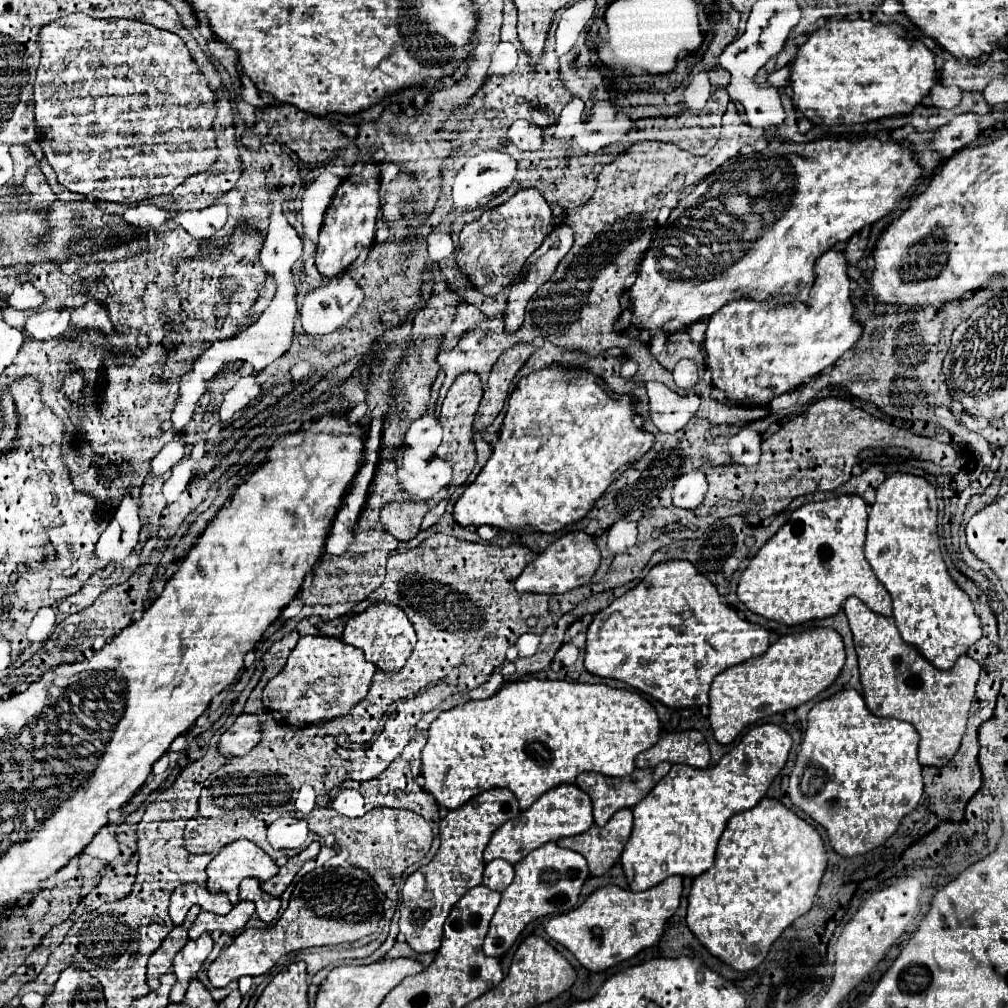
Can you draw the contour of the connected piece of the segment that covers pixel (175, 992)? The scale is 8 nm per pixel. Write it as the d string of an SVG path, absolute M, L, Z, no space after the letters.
M203 933L199 939L189 941L173 959L173 973L177 977L177 983L173 985L169 993L171 1003L181 1003L185 997L185 991L189 987L189 981L197 977L197 971L201 969L203 961L209 957L213 949L213 939L209 933Z

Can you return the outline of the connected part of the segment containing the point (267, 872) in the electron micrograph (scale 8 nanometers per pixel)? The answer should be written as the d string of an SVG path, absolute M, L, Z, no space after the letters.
M233 841L207 865L207 889L211 893L227 893L233 905L239 903L239 883L245 877L257 881L271 879L279 867L257 845L249 841Z

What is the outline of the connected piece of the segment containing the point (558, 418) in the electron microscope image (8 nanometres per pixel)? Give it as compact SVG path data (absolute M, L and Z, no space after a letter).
M553 365L529 373L511 393L499 441L493 445L493 455L455 503L455 523L461 527L489 525L503 531L555 533L565 525L581 521L618 477L618 471L631 465L631 455L643 455L653 445L655 437L635 427L633 419L633 399L623 395L615 401L603 381L589 371Z

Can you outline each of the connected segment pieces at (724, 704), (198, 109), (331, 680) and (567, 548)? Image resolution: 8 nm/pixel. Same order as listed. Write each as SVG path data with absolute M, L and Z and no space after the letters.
M817 627L803 633L783 635L765 655L725 669L713 679L709 689L709 721L715 739L721 745L729 745L745 727L773 713L797 709L811 701L837 679L843 663L845 649L841 635L829 627Z
M73 13L69 17L61 17L61 21L55 21L41 29L39 35L41 45L41 65L37 69L35 79L35 125L37 125L37 141L43 147L43 153L49 161L49 165L57 173L57 181L79 195L85 195L95 201L113 201L113 203L141 203L145 199L167 195L177 185L181 185L187 177L207 171L219 157L217 149L217 135L213 131L213 121L217 115L215 107L215 93L209 89L207 77L199 71L197 63L193 61L187 45L183 39L171 31L157 29L153 25L145 25L141 21L129 21L129 19L93 19L85 13Z
M307 635L291 651L283 671L273 677L263 691L263 705L275 721L307 727L339 715L347 715L369 691L377 667L363 653L337 637Z
M571 531L559 537L555 543L551 543L541 555L537 555L533 563L525 567L525 571L515 581L515 589L521 593L525 591L525 593L547 593L547 595L567 593L581 585L589 585L591 577L599 569L599 563L601 563L601 551L595 545L593 537L589 537L583 531Z

